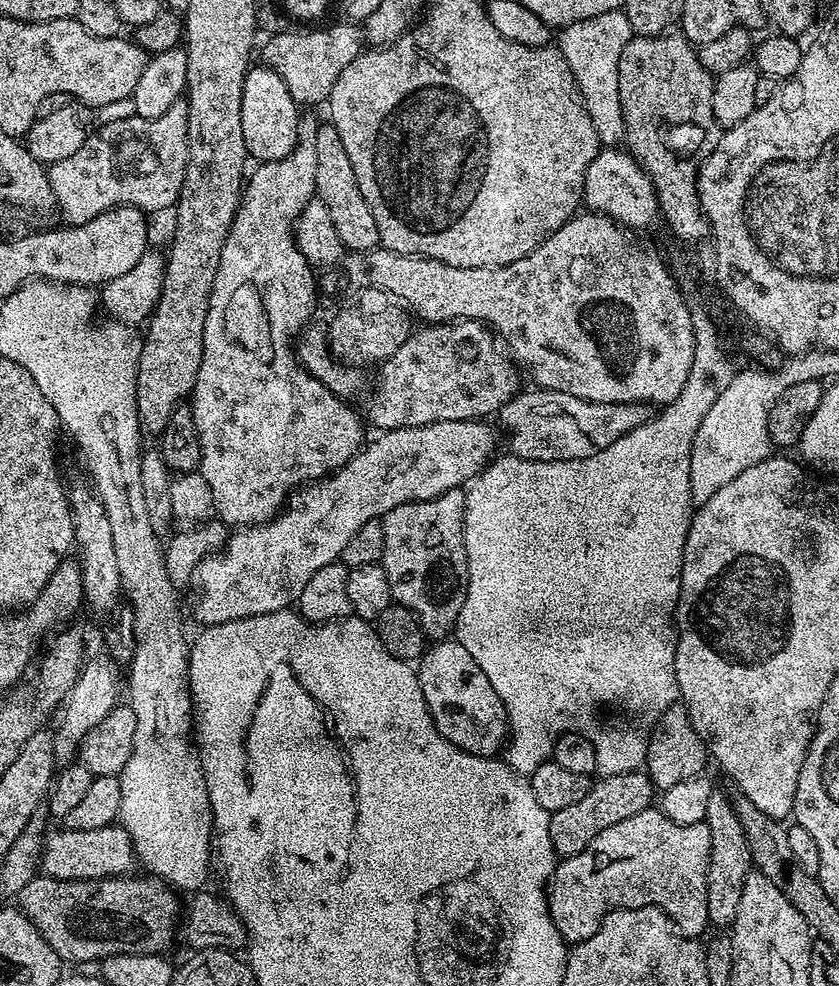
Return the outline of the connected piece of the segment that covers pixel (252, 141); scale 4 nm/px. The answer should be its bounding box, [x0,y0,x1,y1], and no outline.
[242,66,301,161]

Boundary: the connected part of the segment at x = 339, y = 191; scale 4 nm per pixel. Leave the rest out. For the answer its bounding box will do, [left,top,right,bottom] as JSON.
[314,122,381,253]

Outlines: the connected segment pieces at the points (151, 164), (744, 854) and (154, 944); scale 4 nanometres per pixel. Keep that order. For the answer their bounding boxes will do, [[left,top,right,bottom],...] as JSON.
[[47,98,188,226],[704,790,753,930],[18,874,182,966]]

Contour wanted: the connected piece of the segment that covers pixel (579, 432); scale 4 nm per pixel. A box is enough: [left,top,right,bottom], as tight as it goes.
[498,387,650,462]

